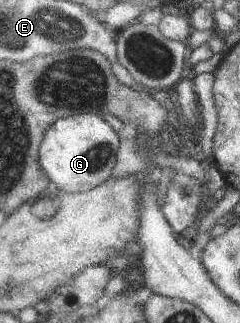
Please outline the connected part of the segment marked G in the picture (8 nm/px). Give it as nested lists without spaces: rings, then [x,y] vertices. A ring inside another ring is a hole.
[[[75,114],[51,124],[39,146],[39,162],[51,185],[64,193],[80,193],[105,182],[113,172],[121,142],[109,122],[102,115]]]

